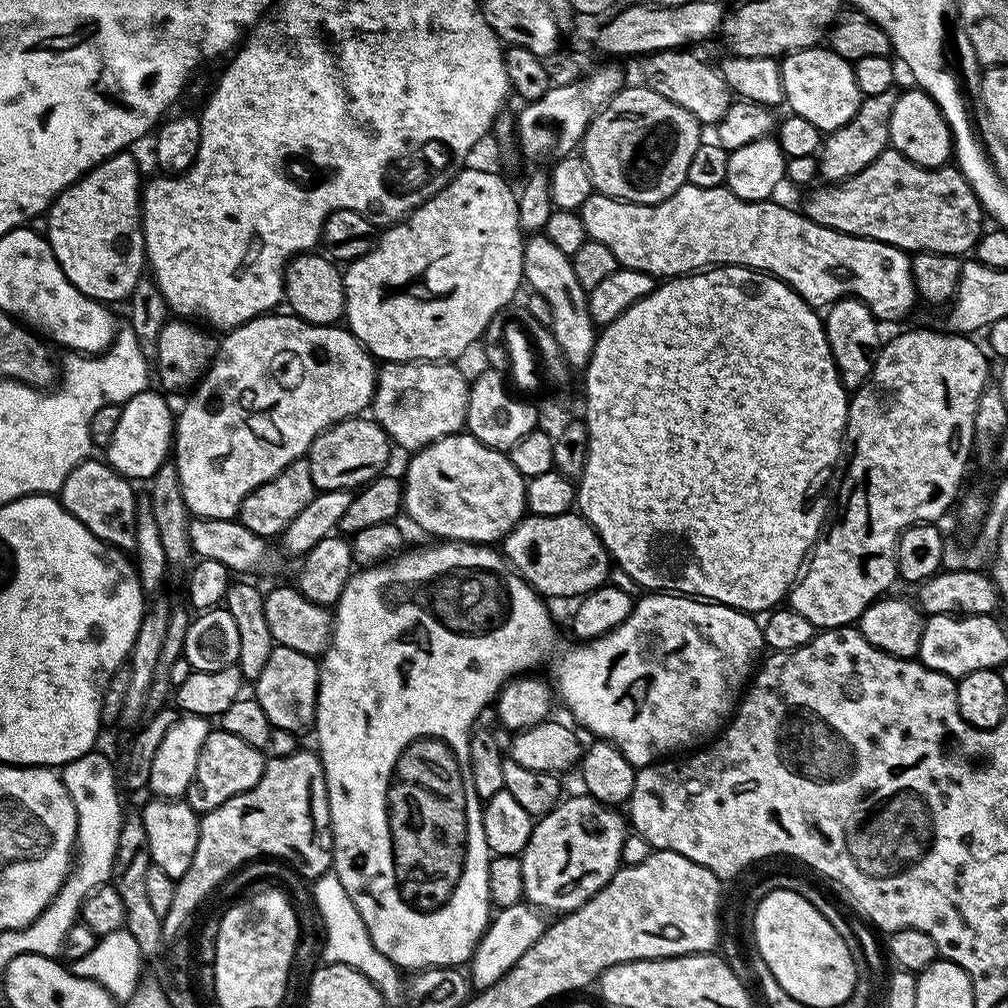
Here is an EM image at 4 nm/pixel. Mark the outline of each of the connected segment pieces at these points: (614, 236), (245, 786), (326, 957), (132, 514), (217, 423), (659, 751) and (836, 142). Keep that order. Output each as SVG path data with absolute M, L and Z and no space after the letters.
M685 182L674 195L666 198L660 204L629 204L622 200L615 200L609 196L594 194L590 198L586 198L586 202L582 202L582 206L578 210L578 215L584 227L585 237L594 242L602 242L602 246L607 246L610 249L610 254L614 254L619 267L642 270L654 278L675 278L685 274L691 274L697 270L707 270L713 266L737 264L740 268L755 268L758 272L767 272L769 276L777 276L779 280L784 280L802 299L817 310L823 309L825 306L831 306L837 300L855 298L861 300L876 315L877 321L885 322L884 320L902 319L915 306L916 300L918 301L918 293L916 291L916 283L912 277L912 256L909 253L903 252L901 248L895 248L877 240L867 240L861 236L851 236L833 228L823 228L822 225L809 220L807 216L801 214L797 209L796 213L794 209L783 208L782 205L776 203L772 200L743 200L735 196L727 186L703 188L702 186L694 186Z
M223 730L209 731L202 754L198 754L198 770L194 770L192 785L186 793L186 803L198 814L222 806L222 802L253 788L258 778L262 778L265 763L265 753L250 746L250 742L242 742L242 738L234 738L234 734Z
M329 872L320 876L312 886L311 899L317 910L319 921L322 925L322 958L328 964L348 965L352 969L358 970L364 977L375 982L376 988L383 994L383 998L392 1006L396 1000L396 975L398 969L376 946L370 938L366 924L358 913L342 886L341 880L334 872Z
M89 458L83 460L74 470L70 470L66 482L62 482L58 499L61 506L70 515L78 518L82 522L82 526L86 526L86 530L90 530L90 534L94 534L102 542L112 545L113 548L132 550L136 547L136 502L138 499L138 492L132 488L135 488L133 481L128 480L125 476L119 476L103 459Z
M291 314L276 315L255 316L219 341L215 359L175 417L174 463L185 505L193 517L239 517L246 494L301 459L318 433L339 420L359 417L376 395L377 365L347 327L311 324Z
M644 594L632 605L630 618L622 622L606 635L599 636L597 640L573 643L573 648L568 648L556 660L552 668L551 679L554 681L554 692L562 703L568 707L568 712L588 732L593 732L593 737L603 738L611 743L626 759L637 769L645 768L648 764L657 763L661 758L671 757L672 752L683 753L685 750L696 750L707 745L732 719L745 691L746 685L751 681L761 659L760 651L765 651L764 634L761 625L756 624L755 615L741 612L738 608L728 608L725 604L713 604L709 601L683 594Z
M895 87L886 94L865 96L850 122L838 126L838 130L823 137L818 153L818 172L828 182L839 182L866 170L870 162L878 158L890 144L890 114L894 114L894 102L898 95Z

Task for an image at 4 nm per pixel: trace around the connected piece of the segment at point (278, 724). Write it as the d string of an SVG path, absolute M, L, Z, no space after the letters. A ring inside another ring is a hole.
M276 646L266 661L261 674L254 681L254 698L270 718L273 728L297 734L311 733L316 723L316 703L320 685L320 666L313 657L298 650Z

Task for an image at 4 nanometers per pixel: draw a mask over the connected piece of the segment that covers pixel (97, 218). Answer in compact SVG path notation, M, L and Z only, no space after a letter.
M105 162L89 170L72 187L61 192L46 213L46 239L66 278L79 292L101 302L127 301L146 268L140 168L136 164L116 163L120 162Z

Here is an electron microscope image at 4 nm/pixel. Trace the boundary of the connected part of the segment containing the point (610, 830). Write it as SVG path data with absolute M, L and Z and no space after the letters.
M587 794L567 798L561 799L554 809L533 823L531 836L520 855L525 901L535 907L556 912L552 914L572 912L585 905L610 882L610 878L621 867L622 842L628 835L625 817L622 814L621 817L615 807L607 806Z

